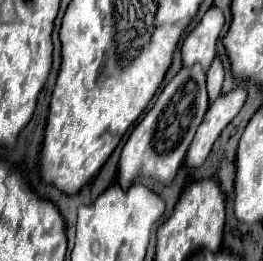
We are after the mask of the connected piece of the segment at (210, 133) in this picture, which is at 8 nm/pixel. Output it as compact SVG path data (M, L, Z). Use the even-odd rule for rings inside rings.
M230 91L226 95L220 95L214 103L210 103L204 121L198 127L196 137L186 153L186 167L196 169L204 163L220 131L234 119L244 101L246 101L246 91Z

